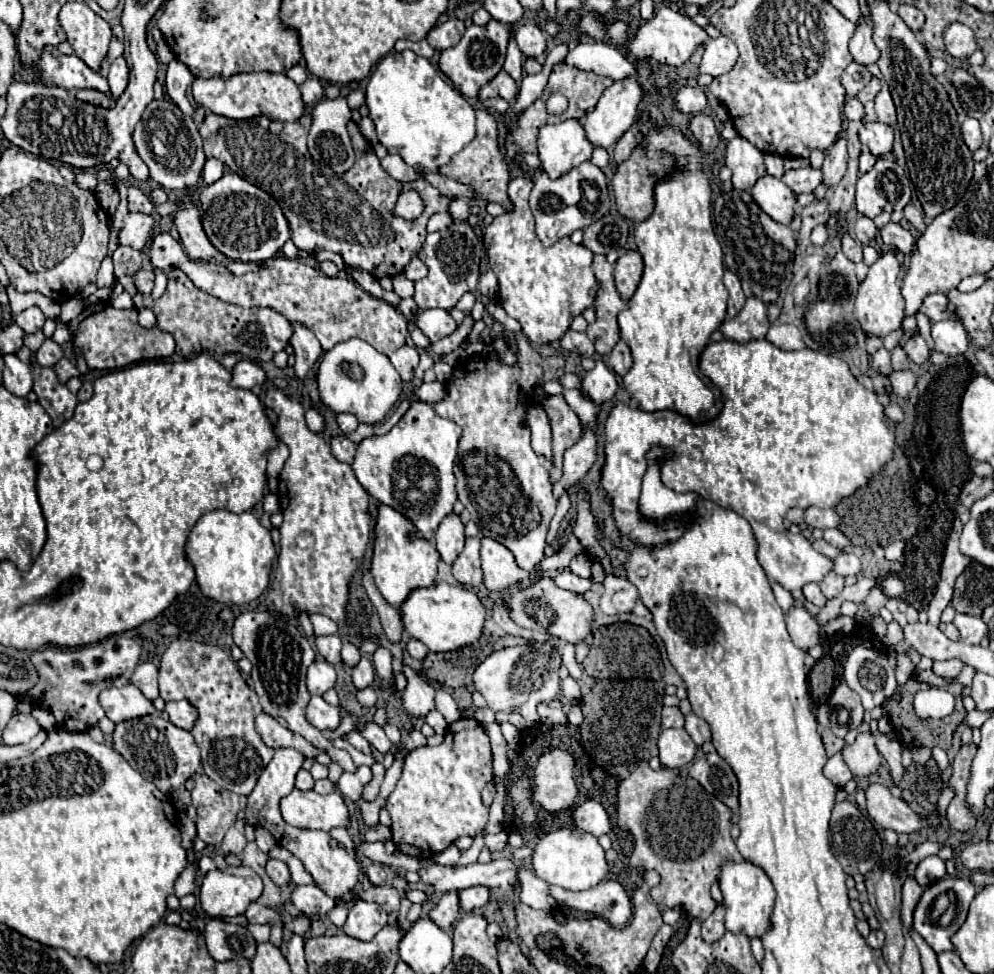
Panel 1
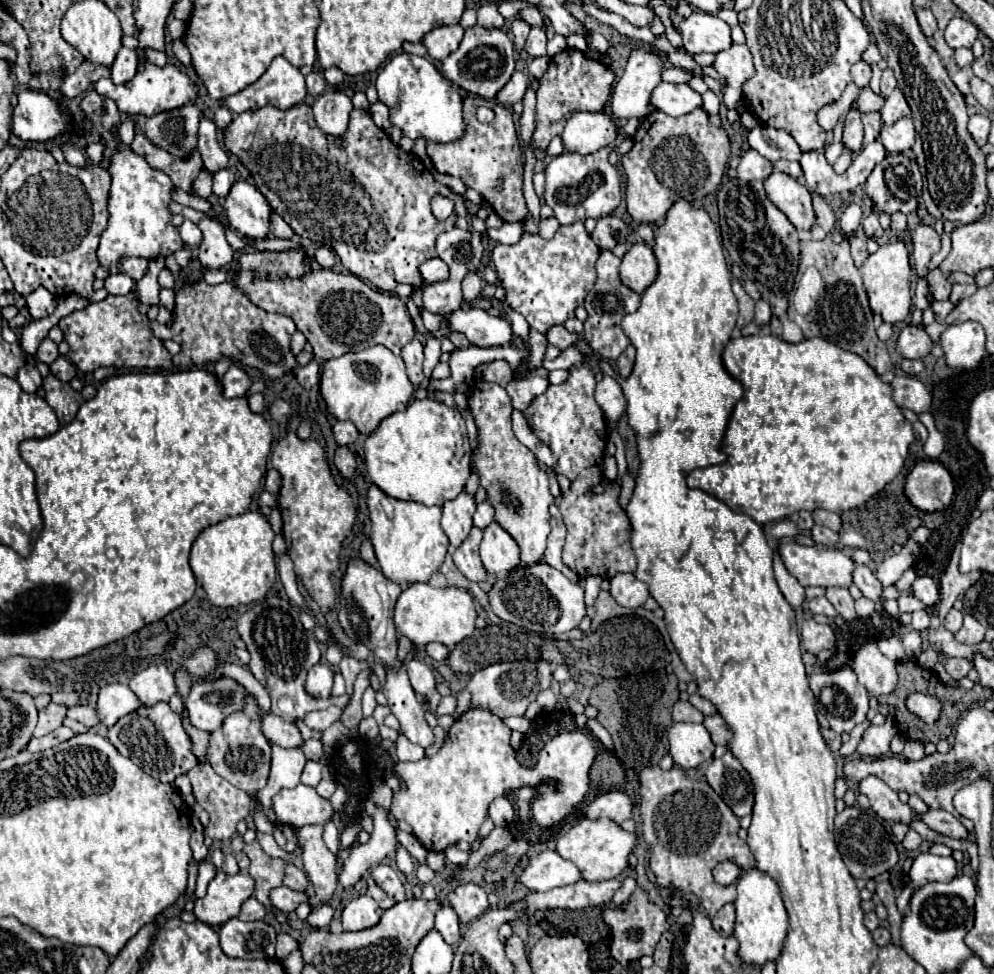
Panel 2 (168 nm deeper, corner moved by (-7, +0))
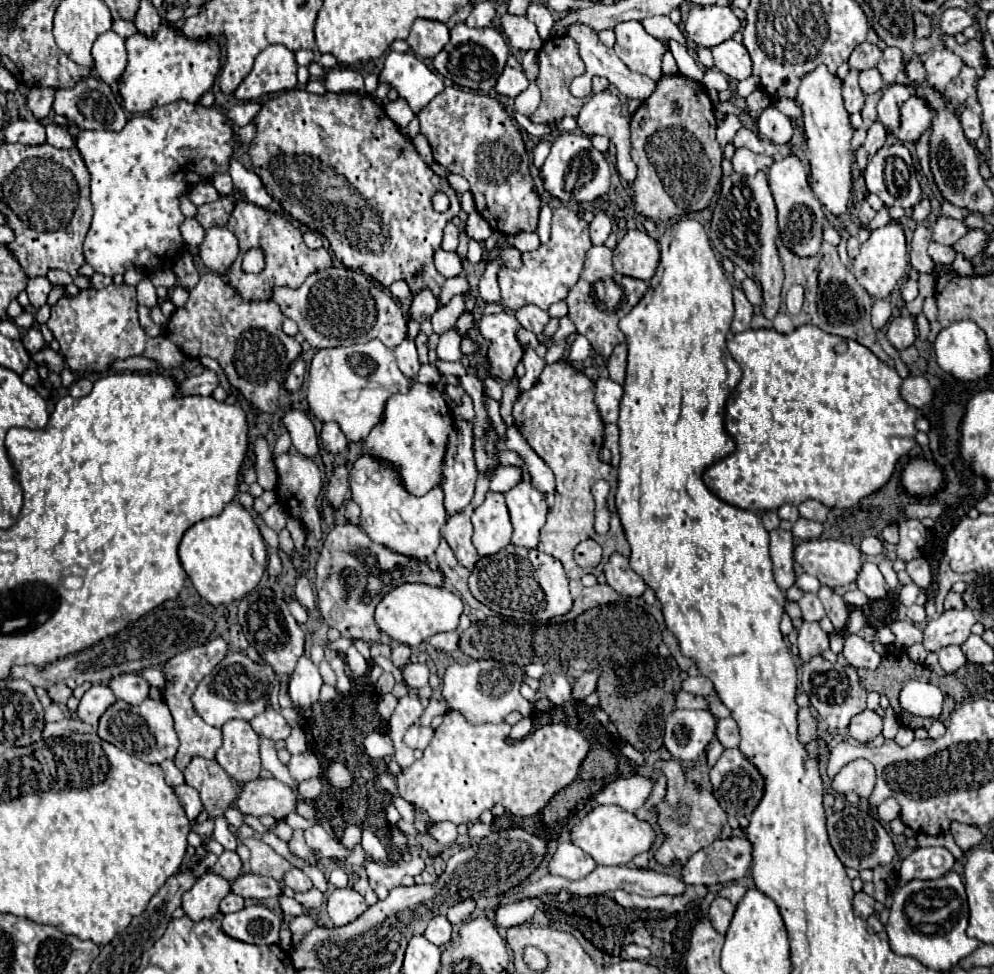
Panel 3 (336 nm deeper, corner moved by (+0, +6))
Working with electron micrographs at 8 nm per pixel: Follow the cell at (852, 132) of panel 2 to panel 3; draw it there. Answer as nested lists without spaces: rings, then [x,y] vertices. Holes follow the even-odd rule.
[[[849,71],[849,75],[845,77],[843,81],[843,101],[845,101],[845,109],[853,115],[853,113],[859,113],[863,103],[865,103],[865,95],[857,83],[857,77],[859,77],[859,71]]]

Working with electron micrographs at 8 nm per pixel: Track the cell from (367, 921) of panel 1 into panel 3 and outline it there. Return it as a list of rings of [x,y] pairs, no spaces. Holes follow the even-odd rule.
[[[351,887],[335,889],[327,899],[327,913],[335,927],[343,927],[355,921],[367,909],[365,899]]]

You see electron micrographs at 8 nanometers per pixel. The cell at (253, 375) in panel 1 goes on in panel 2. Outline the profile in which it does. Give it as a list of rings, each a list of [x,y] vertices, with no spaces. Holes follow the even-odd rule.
[[[234,363],[226,371],[226,375],[222,377],[222,389],[224,389],[224,395],[228,399],[230,397],[242,397],[242,395],[246,395],[250,387],[252,387],[252,379],[244,371],[244,367],[238,365],[238,363]]]

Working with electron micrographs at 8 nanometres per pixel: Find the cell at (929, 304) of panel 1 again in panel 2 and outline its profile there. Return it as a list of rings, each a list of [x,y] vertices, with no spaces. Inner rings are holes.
[[[934,269],[930,275],[928,275],[928,285],[930,285],[930,293],[936,301],[944,301],[948,299],[950,295],[950,283],[942,277],[940,269]]]

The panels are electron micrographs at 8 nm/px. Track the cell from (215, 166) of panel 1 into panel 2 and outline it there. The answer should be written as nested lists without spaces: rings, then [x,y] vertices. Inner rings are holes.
[[[220,169],[218,173],[214,173],[214,195],[226,197],[234,181],[236,181],[236,175],[230,169]]]

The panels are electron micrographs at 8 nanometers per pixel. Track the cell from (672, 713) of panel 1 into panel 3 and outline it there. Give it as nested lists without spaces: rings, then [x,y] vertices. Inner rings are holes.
[[[679,691],[677,693],[675,707],[677,709],[709,709],[709,703],[701,695],[693,695],[693,693],[687,693],[687,691]]]

